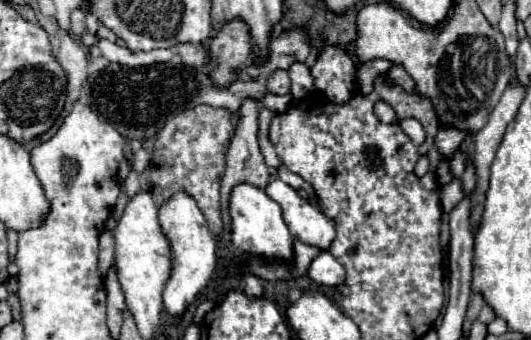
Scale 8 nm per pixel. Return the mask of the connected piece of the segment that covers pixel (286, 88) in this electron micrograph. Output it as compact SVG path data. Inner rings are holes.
M274 71L268 77L268 91L276 95L286 95L290 93L290 77L288 71Z

